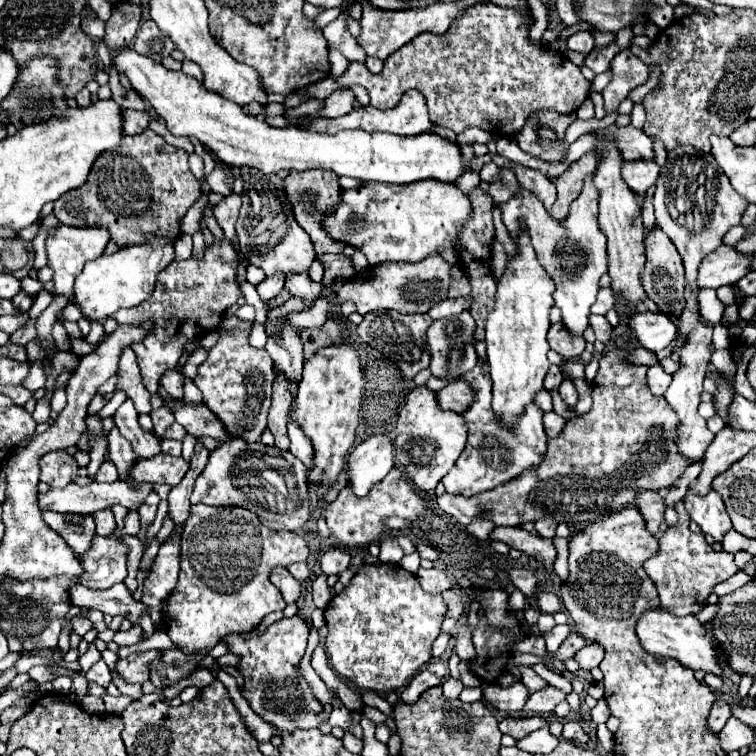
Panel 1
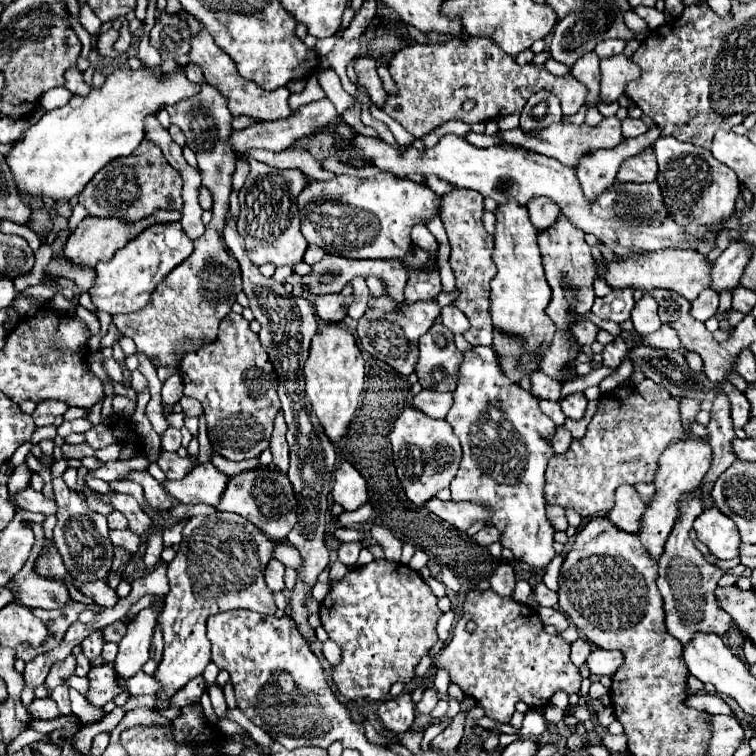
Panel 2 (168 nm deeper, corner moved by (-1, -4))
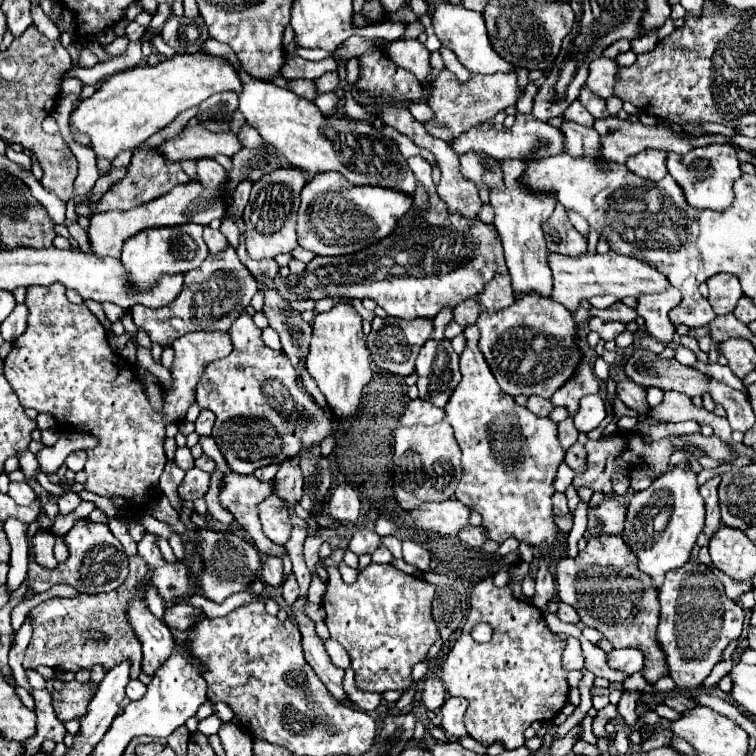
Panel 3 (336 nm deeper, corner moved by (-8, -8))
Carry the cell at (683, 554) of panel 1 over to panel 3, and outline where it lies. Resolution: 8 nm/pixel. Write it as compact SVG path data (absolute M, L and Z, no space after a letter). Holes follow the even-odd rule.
M688 561L684 567L670 571L660 587L660 623L656 629L658 643L668 657L670 677L678 689L696 689L722 661L728 643L742 633L744 609L728 599L718 577L706 567Z

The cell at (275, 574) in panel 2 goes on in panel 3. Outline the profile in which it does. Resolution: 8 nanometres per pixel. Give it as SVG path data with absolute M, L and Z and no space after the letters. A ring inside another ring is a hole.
M266 557L262 563L260 575L266 585L272 585L272 587L282 585L282 561L278 557Z

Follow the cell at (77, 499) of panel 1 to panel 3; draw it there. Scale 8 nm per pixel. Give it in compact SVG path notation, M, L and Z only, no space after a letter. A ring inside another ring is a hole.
M20 481L20 483L10 483L10 489L8 489L8 495L18 503L18 505L30 505L34 501L32 497L32 489L26 481Z

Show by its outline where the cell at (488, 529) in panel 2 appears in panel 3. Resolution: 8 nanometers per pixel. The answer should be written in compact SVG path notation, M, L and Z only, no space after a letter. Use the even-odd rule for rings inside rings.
M464 525L456 535L458 535L460 541L464 541L464 543L470 545L470 547L480 547L480 545L486 541L486 537L484 537L484 529L482 529L482 527Z

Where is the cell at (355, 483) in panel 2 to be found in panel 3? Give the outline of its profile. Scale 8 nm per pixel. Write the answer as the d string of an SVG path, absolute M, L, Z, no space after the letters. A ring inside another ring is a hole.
M348 483L338 485L328 501L328 513L338 521L356 521L360 515L360 497L356 489Z

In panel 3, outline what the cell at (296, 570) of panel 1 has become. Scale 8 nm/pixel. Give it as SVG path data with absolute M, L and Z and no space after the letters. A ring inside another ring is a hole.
M290 575L284 585L282 585L282 597L286 601L288 607L292 607L292 603L298 599L298 583L296 583L296 577Z

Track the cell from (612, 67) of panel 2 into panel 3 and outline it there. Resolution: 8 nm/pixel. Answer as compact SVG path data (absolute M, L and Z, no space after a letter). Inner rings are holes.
M608 57L594 59L590 63L590 73L588 73L588 79L586 79L586 87L594 95L598 95L602 99L608 99L610 95L614 95L616 73L618 73L618 65L616 65L614 59L608 59Z

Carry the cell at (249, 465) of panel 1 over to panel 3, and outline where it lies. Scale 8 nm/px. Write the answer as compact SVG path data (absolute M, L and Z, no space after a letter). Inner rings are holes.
M270 495L260 503L258 509L260 509L260 521L262 521L264 535L274 543L284 545L292 531L286 505L276 495Z

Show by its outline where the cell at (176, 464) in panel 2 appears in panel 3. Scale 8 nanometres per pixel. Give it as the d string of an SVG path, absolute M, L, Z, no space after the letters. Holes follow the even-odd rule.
M192 467L190 471L186 471L186 477L178 487L178 493L182 501L196 501L206 495L208 487L210 487L210 475Z

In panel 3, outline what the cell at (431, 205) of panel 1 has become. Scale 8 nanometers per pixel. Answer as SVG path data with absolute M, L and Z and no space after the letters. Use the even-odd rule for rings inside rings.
M326 171L314 175L300 193L298 209L298 245L316 255L348 255L356 253L378 239L390 235L398 219L412 207L412 199L400 191L350 185L340 173Z

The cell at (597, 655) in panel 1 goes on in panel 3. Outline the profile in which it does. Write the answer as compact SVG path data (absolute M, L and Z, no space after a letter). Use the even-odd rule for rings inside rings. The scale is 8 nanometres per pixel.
M614 649L608 653L608 663L614 669L632 675L644 669L644 653L640 653L640 649Z

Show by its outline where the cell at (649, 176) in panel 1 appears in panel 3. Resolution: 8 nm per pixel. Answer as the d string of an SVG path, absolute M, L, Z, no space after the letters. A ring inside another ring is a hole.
M646 149L646 151L640 151L628 157L626 165L632 173L636 173L642 179L650 179L650 181L660 181L668 173L666 153L652 151L652 149Z

